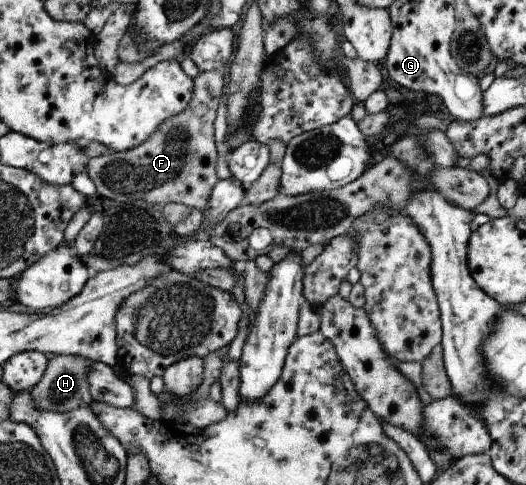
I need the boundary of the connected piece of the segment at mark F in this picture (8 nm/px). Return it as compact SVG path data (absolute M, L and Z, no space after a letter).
M221 71L199 72L192 79L192 93L188 106L180 113L165 119L143 143L123 152L106 152L104 155L89 158L86 173L93 181L95 197L118 202L142 200L146 203L163 205L174 202L188 206L190 209L197 209L199 212L205 210L212 188L218 181L215 176L218 156L214 143L213 122L220 98L225 93L225 82Z

